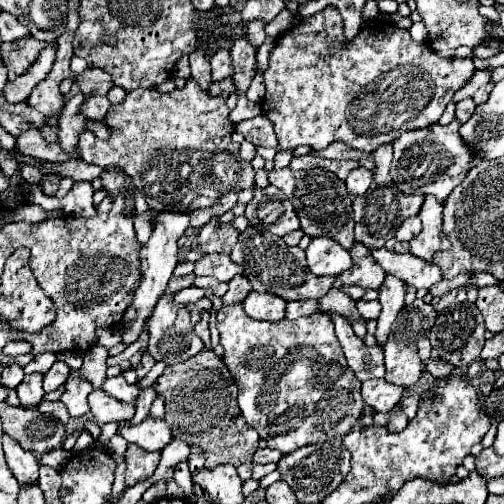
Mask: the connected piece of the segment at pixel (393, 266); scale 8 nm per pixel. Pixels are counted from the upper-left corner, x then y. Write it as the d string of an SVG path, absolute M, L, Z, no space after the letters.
M381 247L381 249L371 249L371 255L387 273L399 277L401 281L405 281L415 289L431 289L435 283L443 279L443 273L437 265L423 263L423 259L411 253L399 255Z

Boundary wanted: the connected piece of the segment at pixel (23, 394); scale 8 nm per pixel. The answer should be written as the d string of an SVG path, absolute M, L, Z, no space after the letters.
M31 373L25 375L23 383L19 383L17 387L17 397L21 401L21 407L37 407L45 395L43 387L43 375L41 373Z

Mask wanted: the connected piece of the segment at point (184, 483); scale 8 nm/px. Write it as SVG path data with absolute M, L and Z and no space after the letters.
M183 461L183 463L177 465L177 469L175 469L175 481L183 489L185 499L189 499L193 495L193 481L191 481L191 473L189 473L189 467L187 467L187 461Z

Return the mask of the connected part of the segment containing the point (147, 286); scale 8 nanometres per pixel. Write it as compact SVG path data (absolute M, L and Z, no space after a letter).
M159 211L159 213L155 213L153 233L151 233L149 241L139 251L139 259L141 259L141 283L139 283L139 287L135 291L135 297L133 297L133 303L131 303L133 311L127 311L125 317L123 317L123 321L125 321L123 327L121 327L123 343L133 343L139 337L139 333L141 333L145 319L153 313L153 307L157 305L159 295L163 293L163 289L165 289L167 281L171 279L173 269L177 265L177 251L179 251L177 241L185 233L187 227L189 227L189 215L175 213L175 211Z

